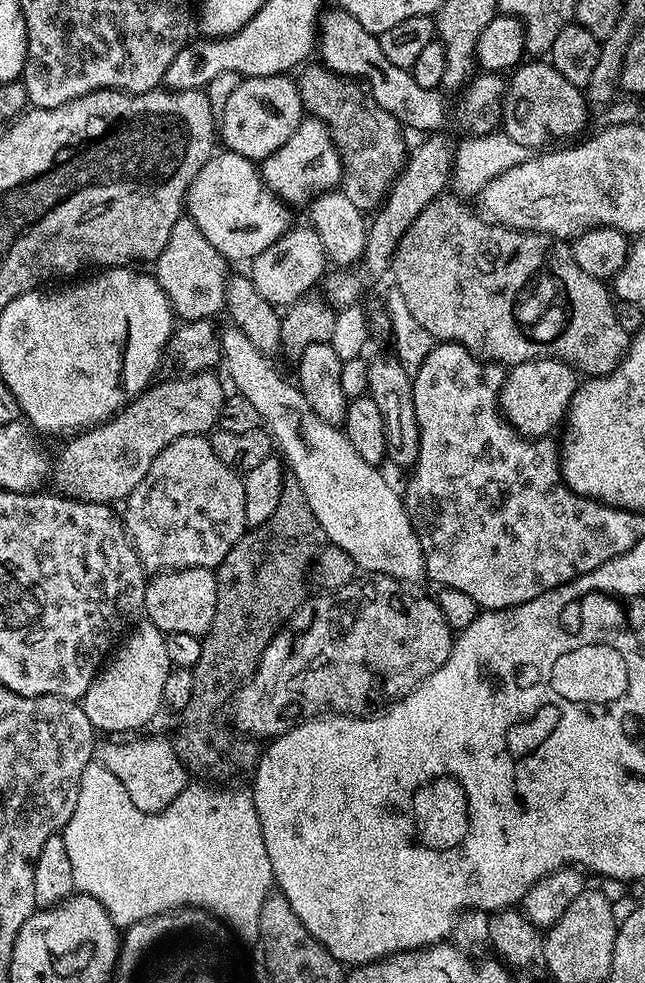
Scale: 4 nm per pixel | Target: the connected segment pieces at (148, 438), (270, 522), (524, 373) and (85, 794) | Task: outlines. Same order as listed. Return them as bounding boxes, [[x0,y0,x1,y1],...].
[[50,371,226,505],[174,474,326,782],[500,360,578,438],[62,764,274,945]]

